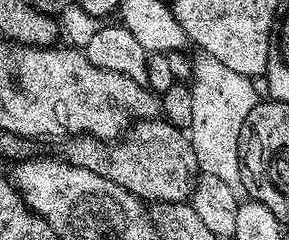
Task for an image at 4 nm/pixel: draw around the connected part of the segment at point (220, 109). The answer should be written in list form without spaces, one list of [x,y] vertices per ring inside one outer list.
[[[196,52],[195,55],[193,79],[189,81],[193,93],[193,121],[189,128],[189,138],[196,168],[202,174],[218,177],[225,185],[237,189],[243,181],[241,138],[249,113],[255,108],[259,98],[250,76],[226,68],[221,61],[203,52]]]

